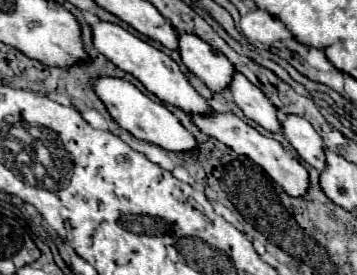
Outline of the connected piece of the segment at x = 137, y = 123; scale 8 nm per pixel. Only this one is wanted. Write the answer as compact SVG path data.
M100 76L92 82L92 90L96 92L96 96L104 102L106 110L110 112L110 116L114 118L114 122L128 130L132 136L136 136L138 140L146 140L152 142L164 150L174 150L174 152L182 152L182 150L192 150L196 146L194 136L178 122L178 118L168 112L162 104L152 102L146 94L142 94L132 82L124 80L124 78L110 78L110 76Z

